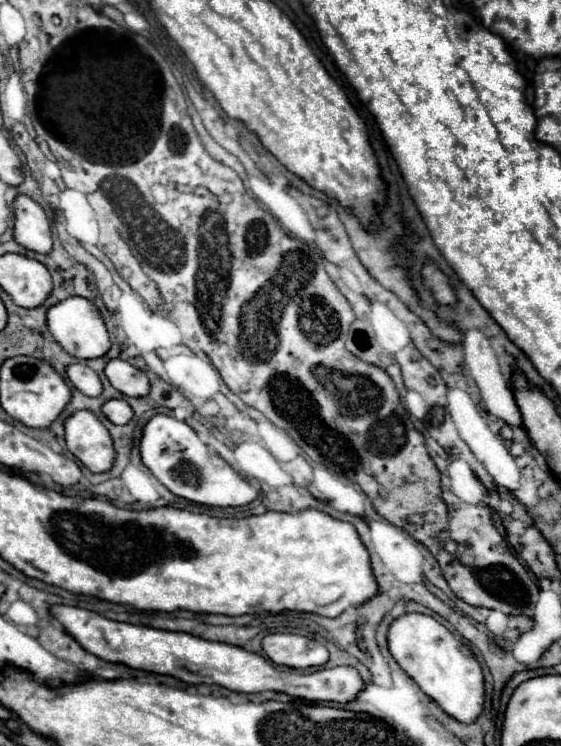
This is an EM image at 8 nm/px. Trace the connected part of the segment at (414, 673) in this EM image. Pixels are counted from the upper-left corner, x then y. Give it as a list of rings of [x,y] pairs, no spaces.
[[[404,614],[388,632],[388,648],[402,670],[438,706],[462,724],[472,724],[484,710],[484,674],[472,650],[432,616]]]

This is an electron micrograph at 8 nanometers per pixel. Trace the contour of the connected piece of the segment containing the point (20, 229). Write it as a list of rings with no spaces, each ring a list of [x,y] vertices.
[[[18,196],[14,202],[14,212],[16,212],[16,224],[14,224],[16,242],[26,250],[38,254],[50,254],[52,234],[42,206],[28,196]]]

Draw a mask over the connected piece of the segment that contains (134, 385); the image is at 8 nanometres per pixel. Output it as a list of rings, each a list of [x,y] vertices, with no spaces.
[[[110,360],[106,364],[106,376],[110,380],[110,384],[122,392],[124,396],[132,396],[132,398],[142,398],[150,392],[150,382],[148,376],[134,368],[130,362],[124,360]]]

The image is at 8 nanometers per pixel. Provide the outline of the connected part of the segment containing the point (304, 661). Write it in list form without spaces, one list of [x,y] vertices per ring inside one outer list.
[[[270,634],[262,640],[262,648],[278,666],[310,668],[328,662],[328,650],[324,644],[298,634]]]

